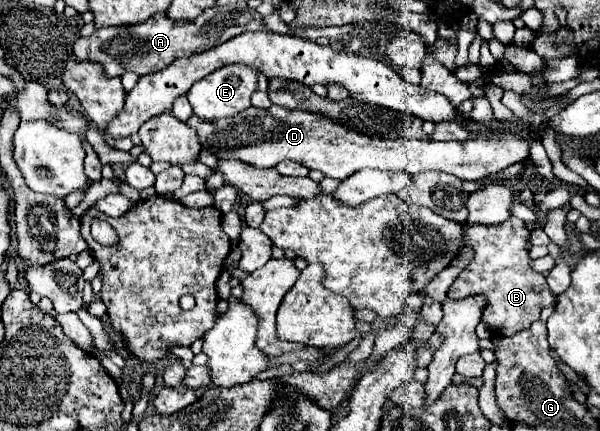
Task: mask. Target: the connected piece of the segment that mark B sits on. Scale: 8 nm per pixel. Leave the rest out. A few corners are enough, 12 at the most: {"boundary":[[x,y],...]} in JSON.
{"boundary":[[511,216],[467,222],[473,258],[449,298],[485,294],[481,320],[513,336],[555,306],[531,268],[529,230]]}

